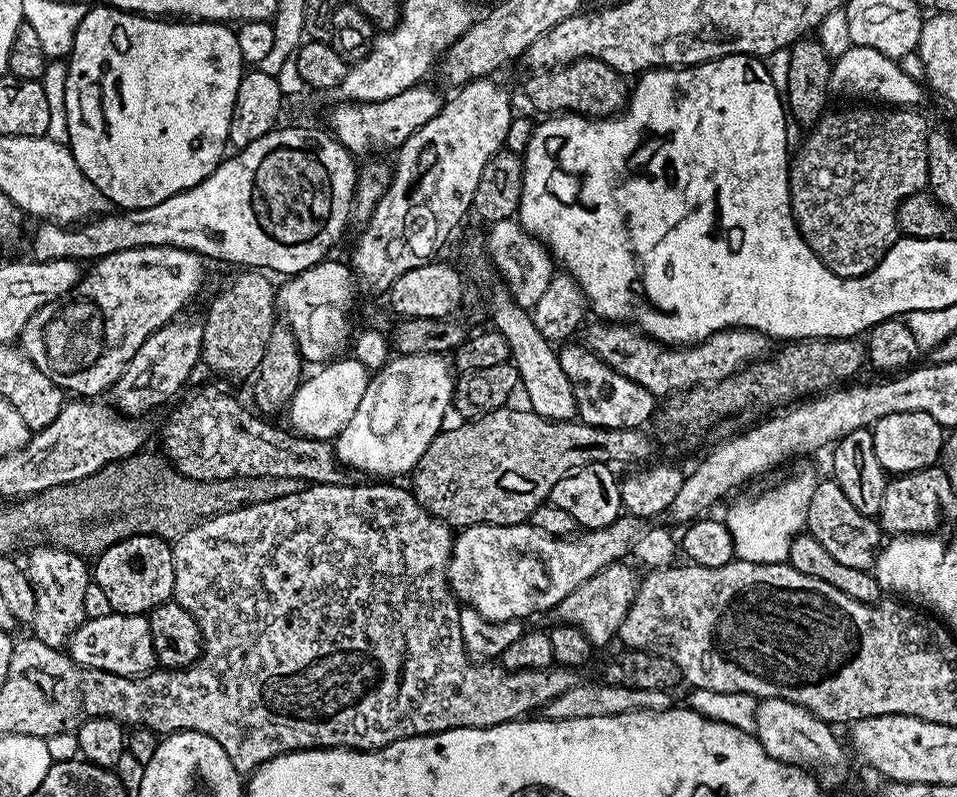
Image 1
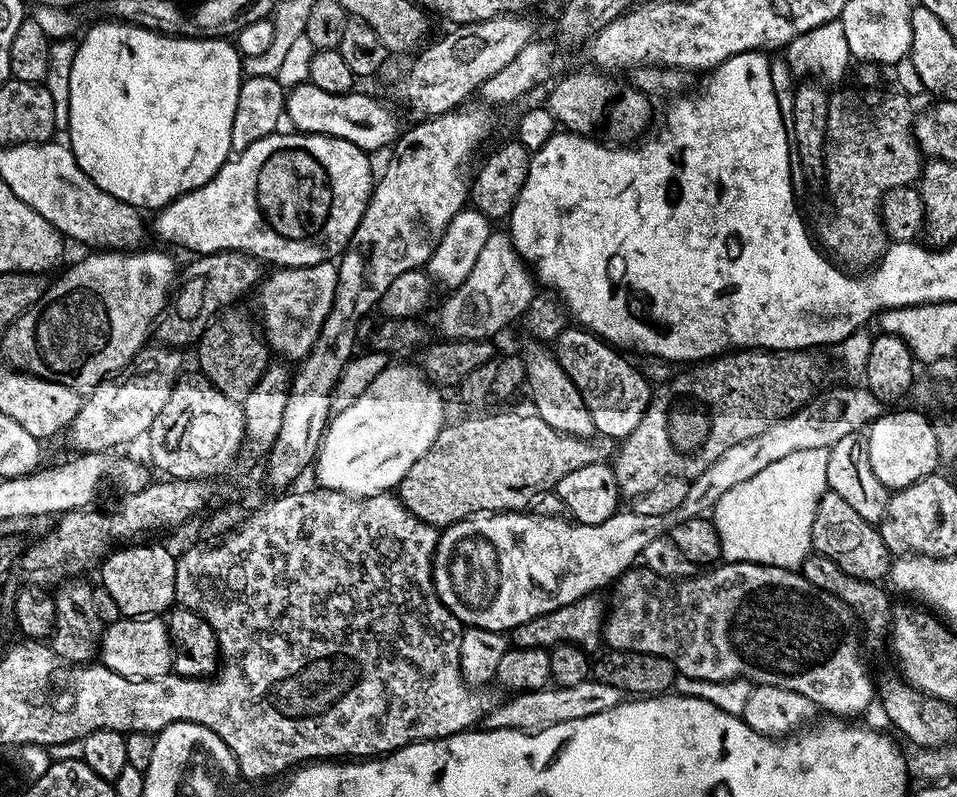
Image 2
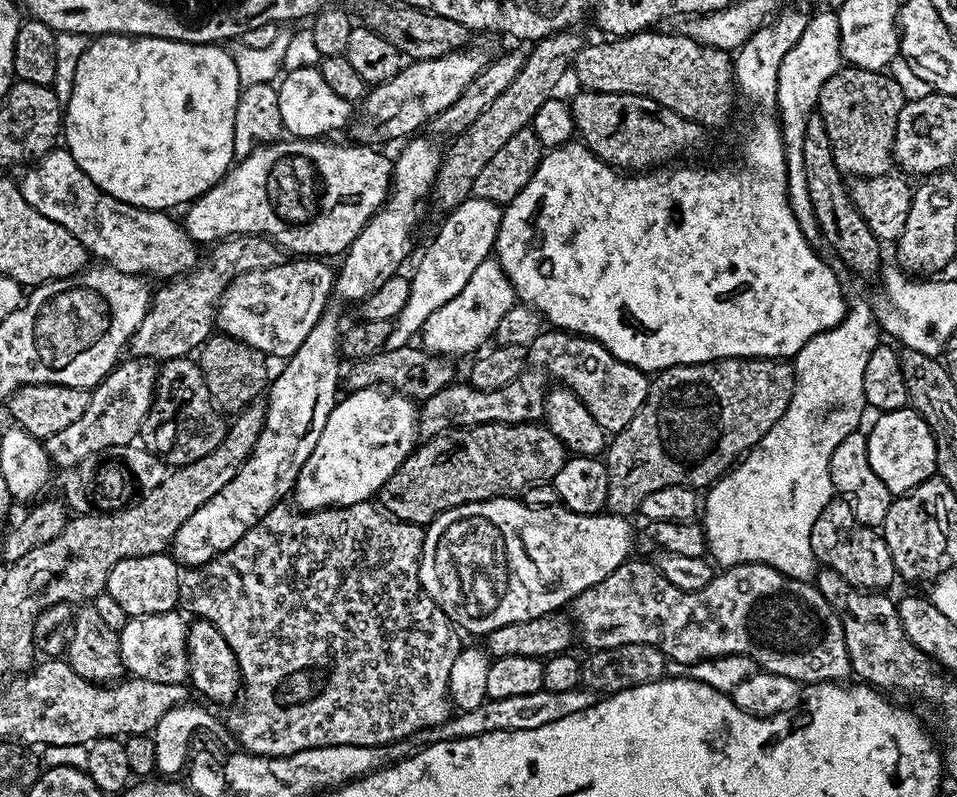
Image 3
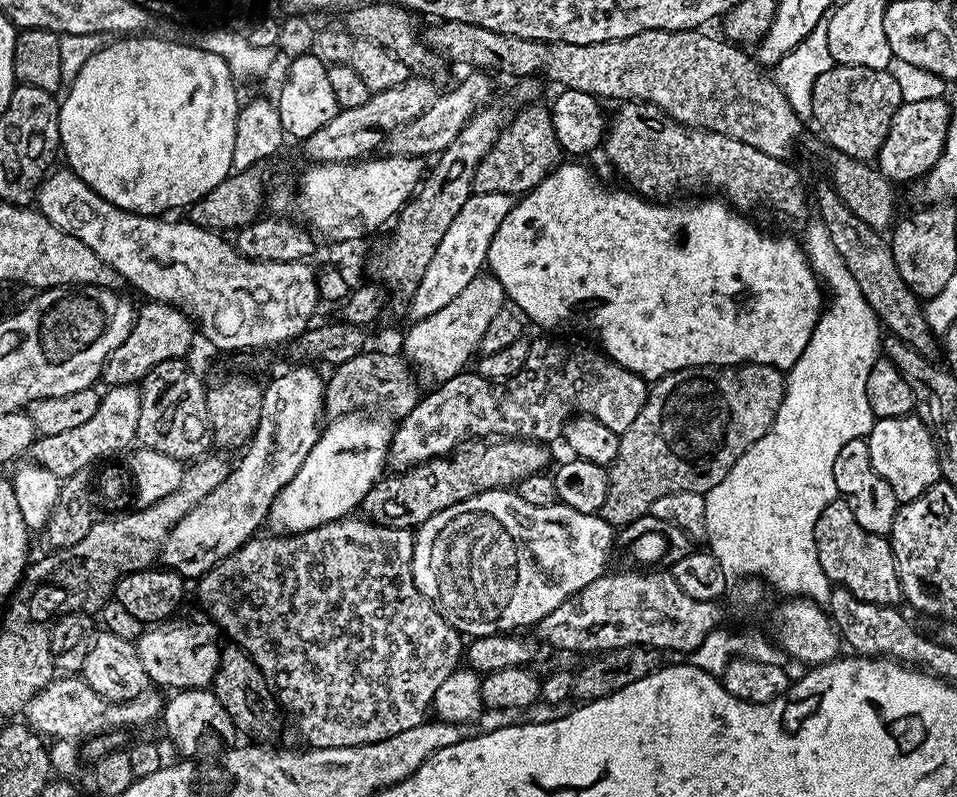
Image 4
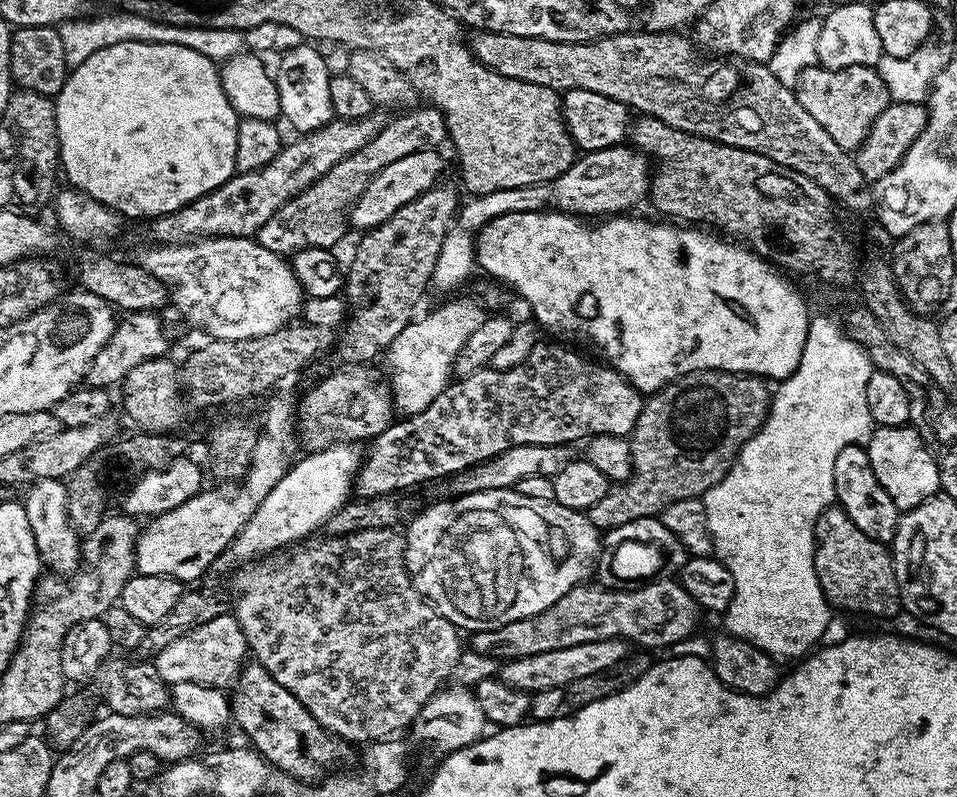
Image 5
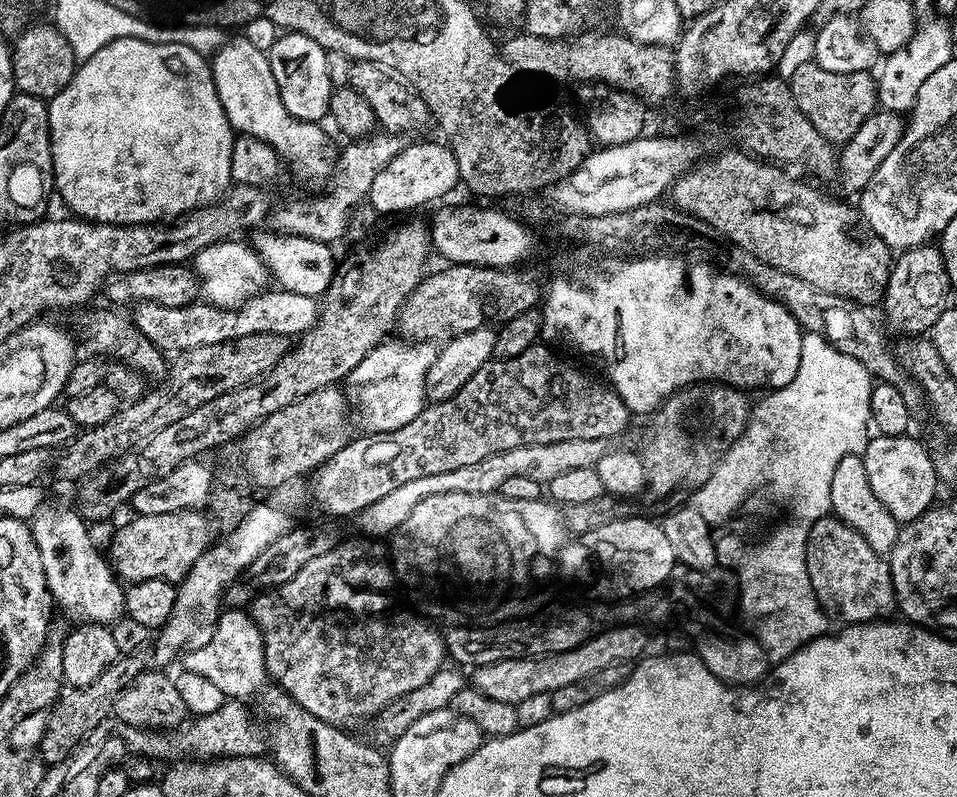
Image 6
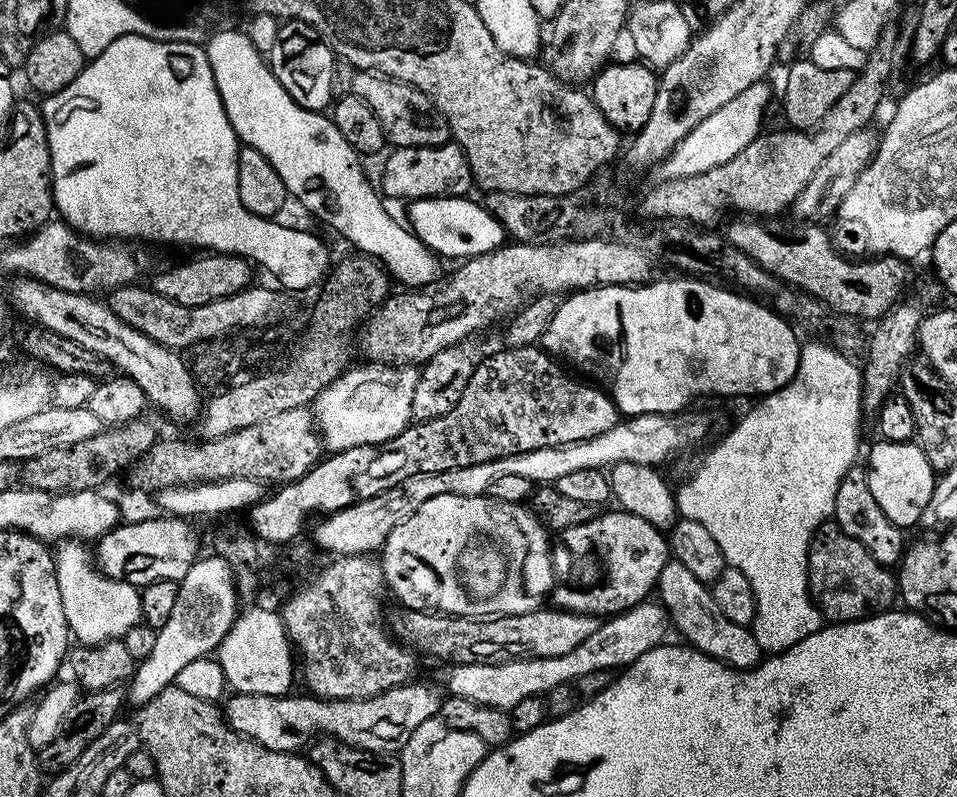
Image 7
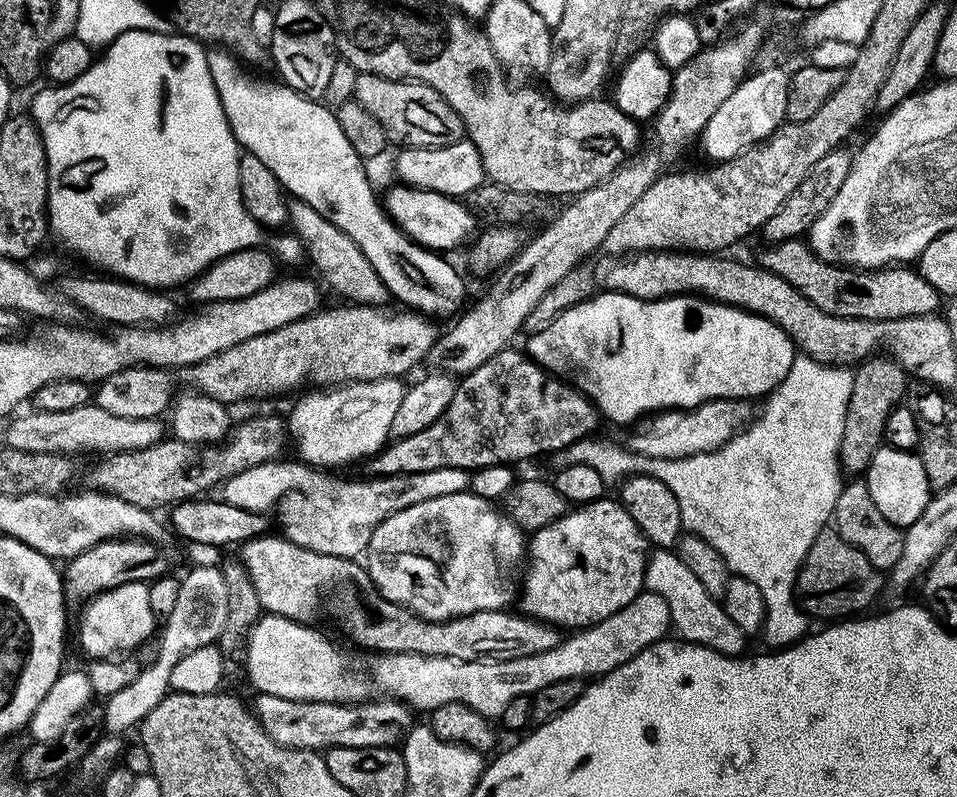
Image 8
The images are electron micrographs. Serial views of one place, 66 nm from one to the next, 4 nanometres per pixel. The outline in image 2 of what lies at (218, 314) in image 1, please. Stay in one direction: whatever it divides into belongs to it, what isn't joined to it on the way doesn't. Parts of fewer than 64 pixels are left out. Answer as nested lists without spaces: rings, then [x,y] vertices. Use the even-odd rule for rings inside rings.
[[[224,310],[208,324],[194,345],[200,375],[207,378],[226,398],[241,402],[254,390],[258,378],[268,369],[270,348],[257,325],[244,312]],[[256,327],[256,328],[255,328]],[[257,332],[257,333],[256,333]],[[269,356],[269,357],[268,357]]]

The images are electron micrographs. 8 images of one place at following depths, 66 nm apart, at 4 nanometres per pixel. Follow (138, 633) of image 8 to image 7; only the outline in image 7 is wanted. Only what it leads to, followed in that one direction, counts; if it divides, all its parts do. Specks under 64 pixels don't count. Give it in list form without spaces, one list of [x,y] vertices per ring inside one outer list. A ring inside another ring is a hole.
[[[63,539],[53,551],[53,560],[63,614],[69,633],[79,645],[95,647],[107,640],[121,639],[139,624],[142,618],[141,591],[131,581],[111,579],[104,575],[96,567],[85,543],[79,539]]]

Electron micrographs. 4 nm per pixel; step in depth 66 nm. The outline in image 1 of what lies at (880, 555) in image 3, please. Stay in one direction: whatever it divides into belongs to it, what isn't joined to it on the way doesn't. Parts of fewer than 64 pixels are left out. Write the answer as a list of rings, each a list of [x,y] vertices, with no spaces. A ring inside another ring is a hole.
[[[831,478],[821,479],[810,498],[806,532],[817,539],[835,561],[860,571],[869,571],[875,565],[876,554],[882,547],[879,523],[873,517],[862,514],[862,510],[856,509],[850,503],[850,498],[846,498],[842,486],[838,486],[838,482]]]

